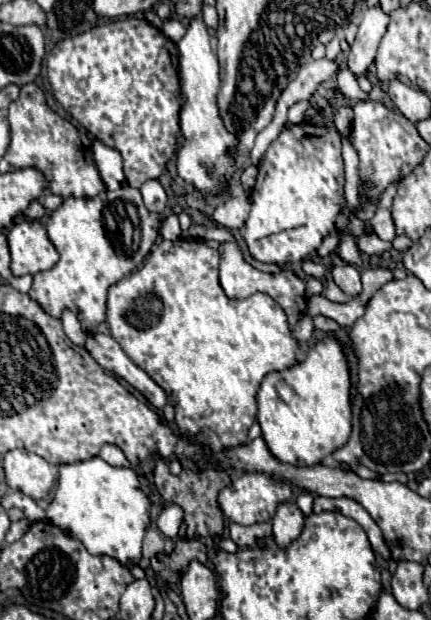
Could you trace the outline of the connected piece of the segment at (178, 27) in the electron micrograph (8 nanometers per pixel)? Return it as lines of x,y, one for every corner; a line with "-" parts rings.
167,20
167,22
163,24
163,34
165,34
167,38
171,38
173,42
177,42
177,40
185,34
185,26
183,26
179,20

